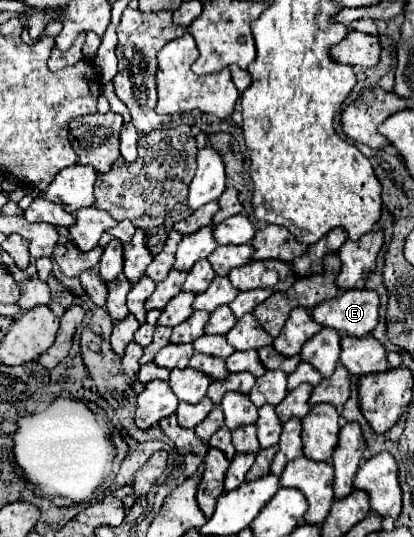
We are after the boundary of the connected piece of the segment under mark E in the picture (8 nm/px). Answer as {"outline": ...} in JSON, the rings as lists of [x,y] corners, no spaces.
{"outline":[[[350,289],[338,299],[316,305],[310,315],[322,327],[332,327],[350,337],[364,337],[378,323],[378,305],[376,291]]]}

